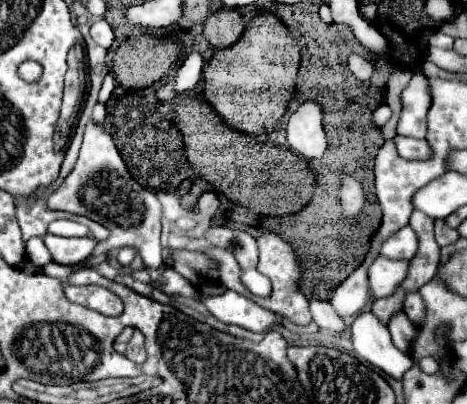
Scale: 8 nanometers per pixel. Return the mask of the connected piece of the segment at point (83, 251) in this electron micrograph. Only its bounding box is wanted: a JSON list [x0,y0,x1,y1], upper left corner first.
[43,234,99,266]

